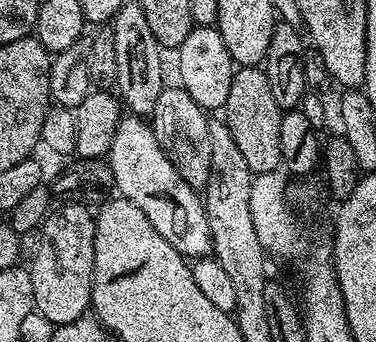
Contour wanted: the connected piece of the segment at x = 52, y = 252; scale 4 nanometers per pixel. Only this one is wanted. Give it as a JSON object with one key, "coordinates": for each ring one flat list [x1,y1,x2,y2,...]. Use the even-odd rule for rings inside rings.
{"coordinates":[[66,201,61,205,63,207,55,206,43,220,41,224,41,248,28,263,32,293,34,294,34,306,37,314,42,314,50,322,50,325,71,323,83,318,91,310,90,294,94,284,95,212,84,203]]}

